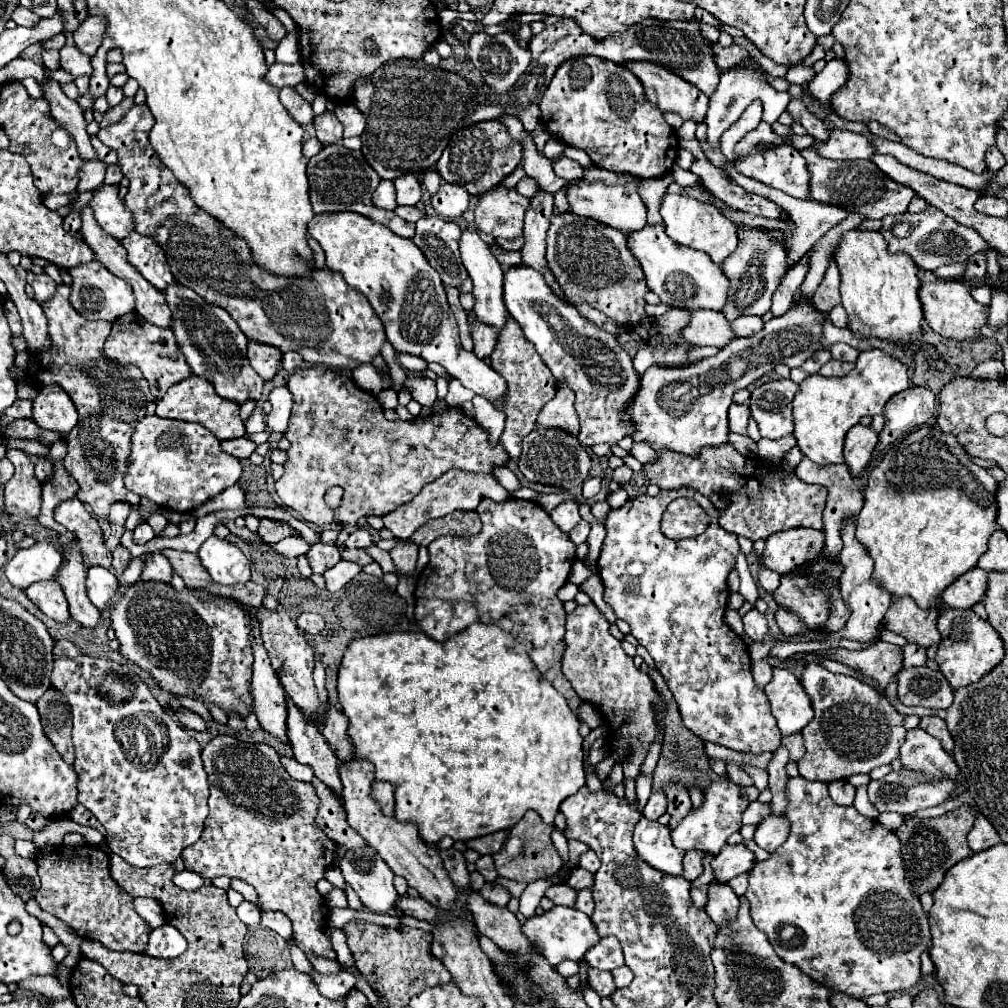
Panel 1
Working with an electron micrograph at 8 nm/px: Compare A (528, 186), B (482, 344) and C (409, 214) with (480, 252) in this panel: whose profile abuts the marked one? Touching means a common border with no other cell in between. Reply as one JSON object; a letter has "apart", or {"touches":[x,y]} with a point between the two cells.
{"A":"apart","B":{"touches":[486,323]},"C":"apart"}

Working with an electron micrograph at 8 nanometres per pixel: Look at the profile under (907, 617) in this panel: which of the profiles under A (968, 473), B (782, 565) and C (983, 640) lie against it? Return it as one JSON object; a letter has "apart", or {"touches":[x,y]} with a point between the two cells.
{"A":{"touches":[914,601]},"B":"apart","C":{"touches":[937,626]}}

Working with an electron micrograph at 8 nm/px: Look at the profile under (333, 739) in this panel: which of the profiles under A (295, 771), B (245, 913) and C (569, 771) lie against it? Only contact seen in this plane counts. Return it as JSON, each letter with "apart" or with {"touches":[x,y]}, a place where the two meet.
{"A":"apart","B":"apart","C":{"touches":[346,730]}}

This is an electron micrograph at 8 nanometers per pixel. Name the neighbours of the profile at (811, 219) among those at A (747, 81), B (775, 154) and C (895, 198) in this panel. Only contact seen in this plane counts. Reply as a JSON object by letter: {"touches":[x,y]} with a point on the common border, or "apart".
{"A":{"touches":[711,145]},"B":{"touches":[766,185]},"C":{"touches":[830,204]}}

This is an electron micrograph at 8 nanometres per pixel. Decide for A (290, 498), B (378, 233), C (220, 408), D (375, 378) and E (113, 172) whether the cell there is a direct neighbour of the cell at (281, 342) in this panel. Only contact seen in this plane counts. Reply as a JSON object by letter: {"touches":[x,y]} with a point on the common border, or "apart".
{"A":{"touches":[324,366]},"B":{"touches":[363,295]},"C":"apart","D":{"touches":[361,364]},"E":{"touches":[120,169]}}

